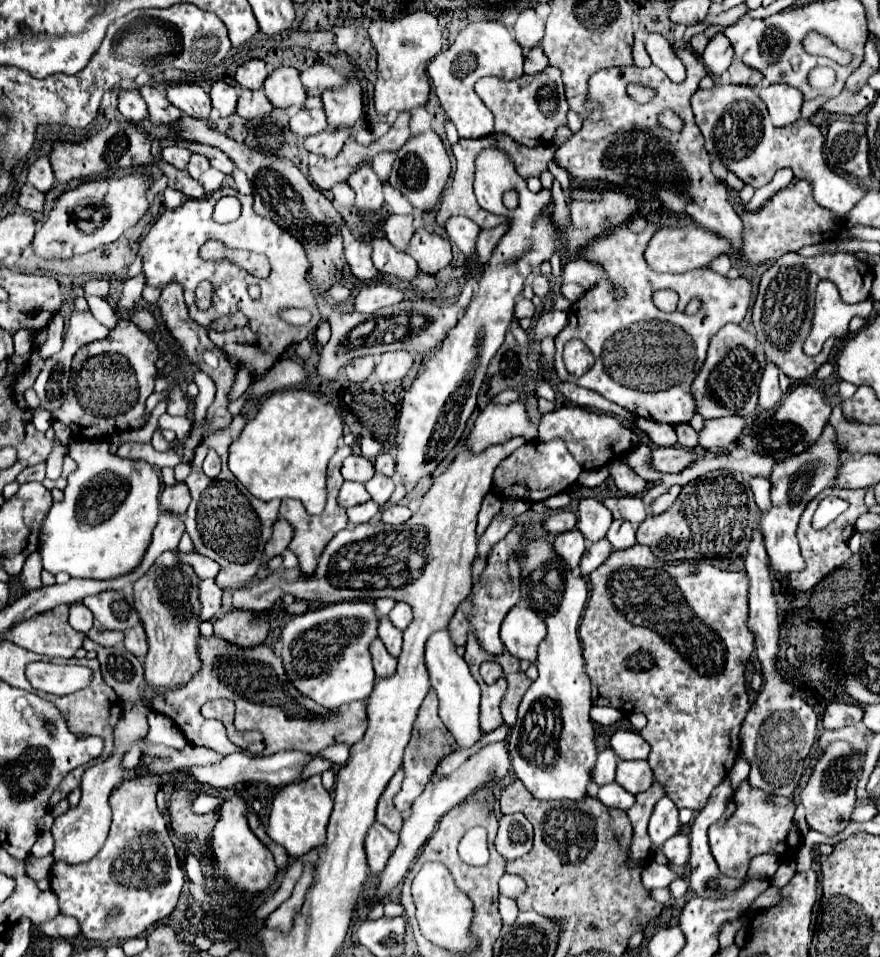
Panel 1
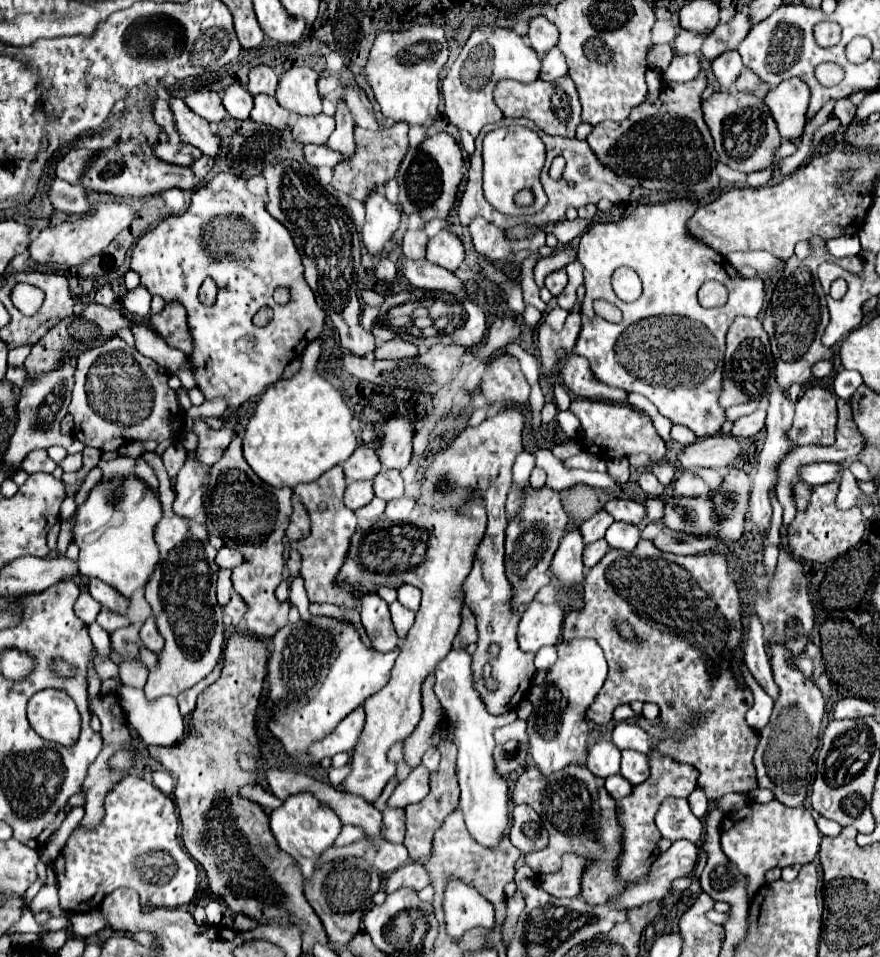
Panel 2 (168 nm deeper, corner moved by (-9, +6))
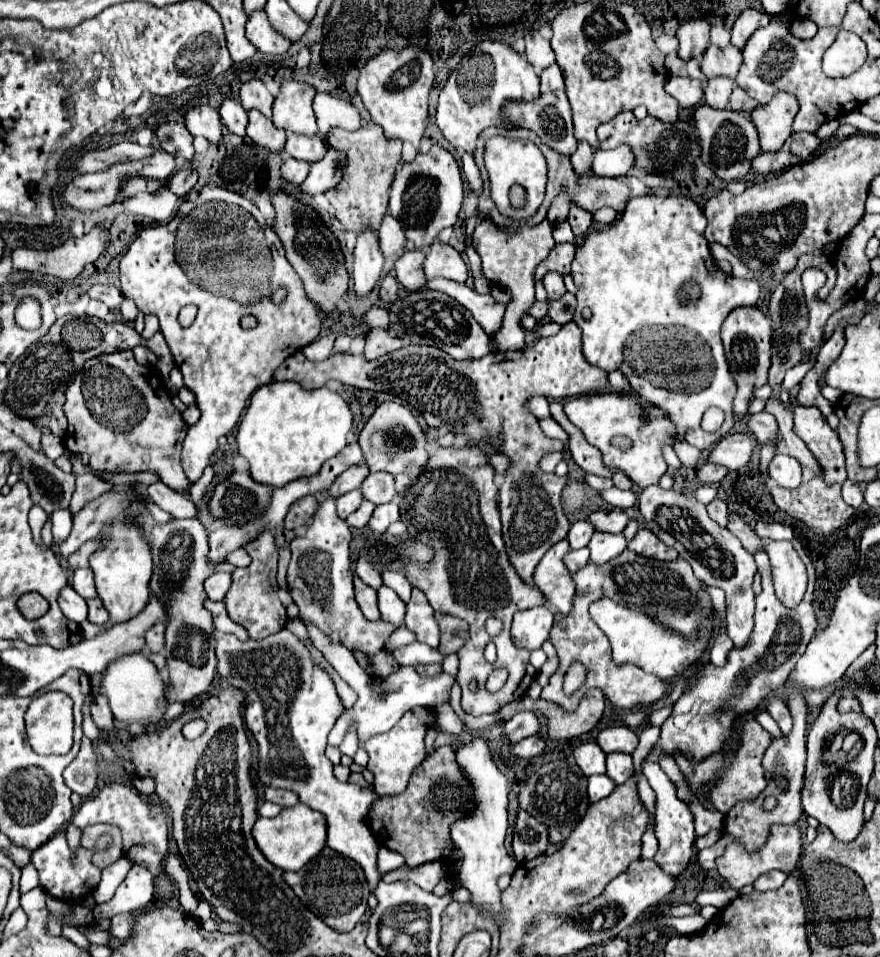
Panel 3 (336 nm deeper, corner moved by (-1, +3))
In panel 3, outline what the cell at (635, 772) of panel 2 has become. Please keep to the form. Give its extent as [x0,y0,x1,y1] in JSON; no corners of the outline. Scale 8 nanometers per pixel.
[606,753,634,785]

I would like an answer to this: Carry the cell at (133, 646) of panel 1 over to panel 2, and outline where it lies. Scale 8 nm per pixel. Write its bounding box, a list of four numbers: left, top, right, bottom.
[140,618,164,654]

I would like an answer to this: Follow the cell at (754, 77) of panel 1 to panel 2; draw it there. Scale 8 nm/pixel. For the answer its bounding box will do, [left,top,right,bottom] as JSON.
[736,68,770,98]

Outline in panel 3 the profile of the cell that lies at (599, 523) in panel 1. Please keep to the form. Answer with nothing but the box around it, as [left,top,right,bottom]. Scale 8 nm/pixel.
[568,521,594,549]

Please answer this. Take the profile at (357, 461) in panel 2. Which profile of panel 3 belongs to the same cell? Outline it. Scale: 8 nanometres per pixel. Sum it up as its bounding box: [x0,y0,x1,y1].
[328,465,370,499]

